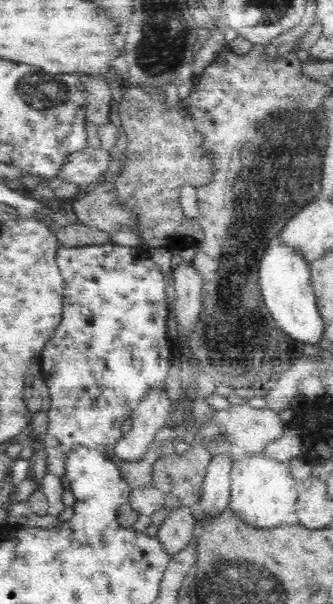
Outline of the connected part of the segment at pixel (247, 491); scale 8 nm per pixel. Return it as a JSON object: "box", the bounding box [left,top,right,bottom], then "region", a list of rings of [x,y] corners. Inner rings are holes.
{"box":[228,454,300,528],"region":[[[255,454],[233,462],[231,469],[231,493],[228,508],[236,516],[246,517],[250,526],[273,528],[282,523],[298,523],[296,506],[300,483],[290,472],[288,462],[280,462]]]}

